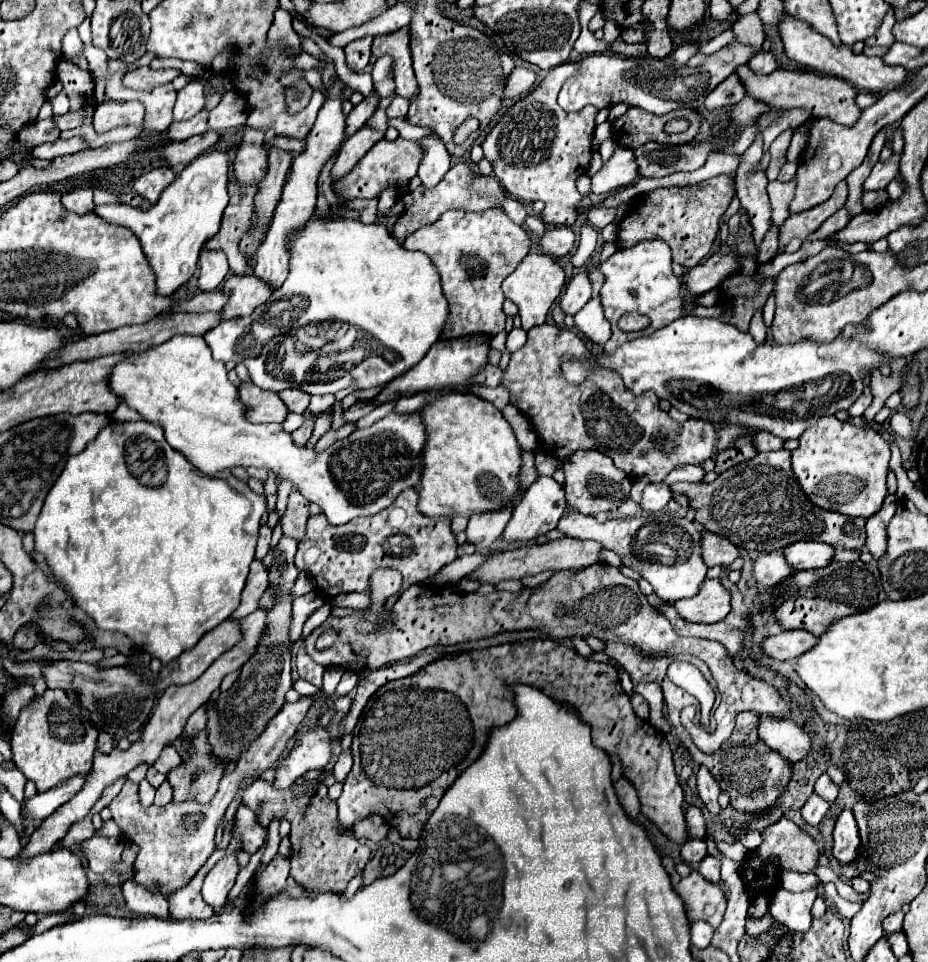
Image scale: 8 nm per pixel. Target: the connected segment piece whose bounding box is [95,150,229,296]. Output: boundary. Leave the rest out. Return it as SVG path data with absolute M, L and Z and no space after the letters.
M213 150L187 164L149 210L139 210L127 204L103 204L95 206L95 214L137 234L155 274L155 294L173 296L195 274L199 252L203 244L219 232L221 214L227 202L227 152Z

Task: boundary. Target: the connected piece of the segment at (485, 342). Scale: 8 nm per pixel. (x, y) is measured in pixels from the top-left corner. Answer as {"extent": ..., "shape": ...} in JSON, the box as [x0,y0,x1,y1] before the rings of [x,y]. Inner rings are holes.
{"extent":[373,336,491,404],"shape":[[[465,336],[457,340],[439,340],[431,346],[427,356],[415,364],[409,372],[405,372],[401,378],[393,380],[373,402],[385,404],[395,402],[401,396],[413,396],[417,392],[429,392],[429,390],[441,390],[447,386],[467,386],[471,376],[475,376],[483,366],[487,366],[487,352],[491,350],[489,338],[485,336]]]}

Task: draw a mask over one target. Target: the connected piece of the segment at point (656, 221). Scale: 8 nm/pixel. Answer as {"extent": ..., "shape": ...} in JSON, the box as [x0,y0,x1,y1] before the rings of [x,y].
{"extent":[617,174,735,266],"shape":[[[721,174],[699,184],[655,188],[631,200],[627,216],[619,222],[617,242],[621,248],[631,248],[641,240],[663,240],[671,246],[673,262],[681,266],[697,266],[711,250],[719,232],[719,220],[735,196],[735,180]]]}

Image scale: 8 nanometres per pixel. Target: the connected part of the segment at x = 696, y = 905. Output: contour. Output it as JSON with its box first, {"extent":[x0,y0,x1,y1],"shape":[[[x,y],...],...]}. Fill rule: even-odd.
{"extent":[675,870,727,928],"shape":[[[691,870],[691,874],[681,878],[681,882],[675,886],[675,892],[687,908],[689,922],[705,920],[713,928],[721,924],[727,908],[727,898],[721,884],[709,882],[697,870]]]}

